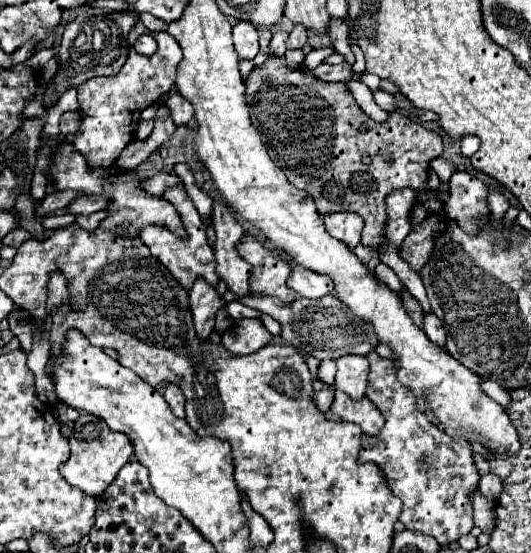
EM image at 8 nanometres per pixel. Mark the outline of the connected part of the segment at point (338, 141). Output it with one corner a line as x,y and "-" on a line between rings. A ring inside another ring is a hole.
269,57
263,67
253,69
249,79
245,81
245,87
247,87
247,103
251,107
251,121
255,129
263,135
269,157
287,175
293,187
303,189
307,191
307,195
313,197
315,207
321,215
341,213
341,211
359,213
364,219
361,244
365,247
379,249
387,243
385,197
395,189
413,189
417,193
417,209
411,209
411,241
403,241
403,245
399,247
399,255
415,269
415,273
419,273
421,267
425,267
431,259
435,239
447,229
447,213
443,213
443,203
437,199
437,191
427,189
429,163
431,159
439,157
443,151
441,137
397,113
391,113
389,121
385,123
375,123
355,103
345,83
325,83
311,77
307,69
301,69
301,71
289,69
283,57
-
361,125
367,127
365,133
359,131
-
363,155
371,155
373,163
363,165
361,161
-
385,155
393,155
393,161
385,163

